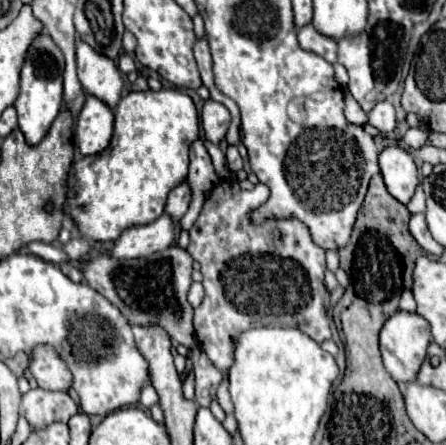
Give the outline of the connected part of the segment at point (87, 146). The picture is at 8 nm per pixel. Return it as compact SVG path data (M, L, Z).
M85 93L81 115L77 117L75 143L81 155L95 155L103 151L113 135L113 111L101 99Z

